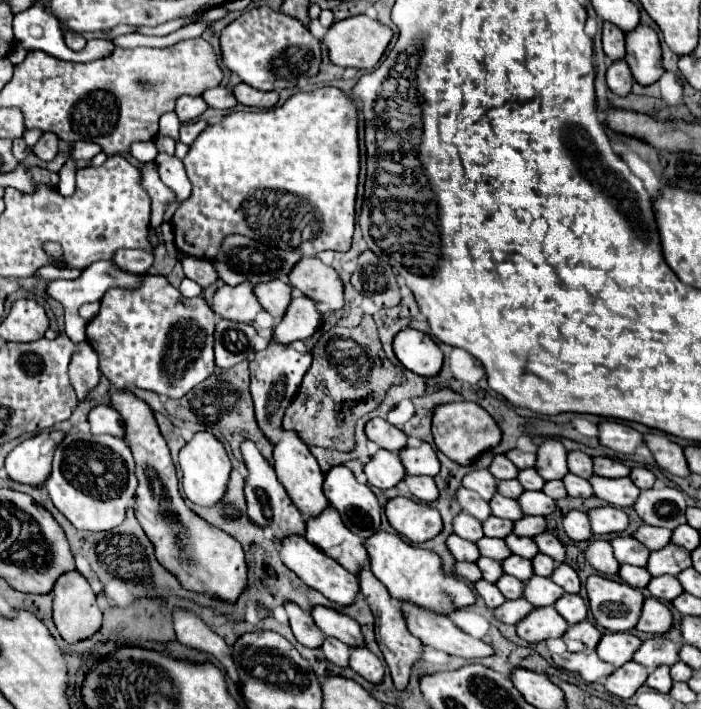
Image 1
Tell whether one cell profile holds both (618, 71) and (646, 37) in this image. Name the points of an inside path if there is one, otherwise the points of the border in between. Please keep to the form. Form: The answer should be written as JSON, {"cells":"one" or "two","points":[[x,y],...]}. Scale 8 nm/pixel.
{"cells":"two","points":[[625,59],[627,61],[627,64],[629,65],[629,68],[631,69],[634,80]]}

